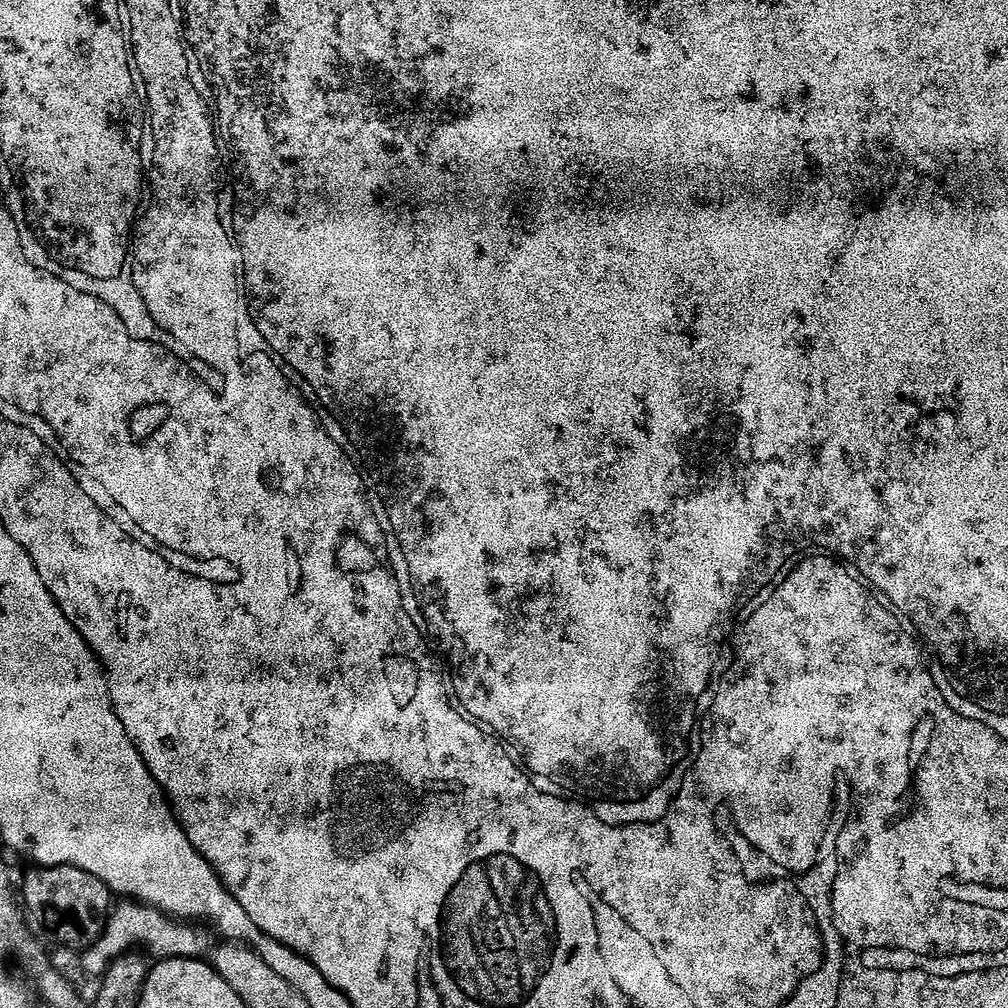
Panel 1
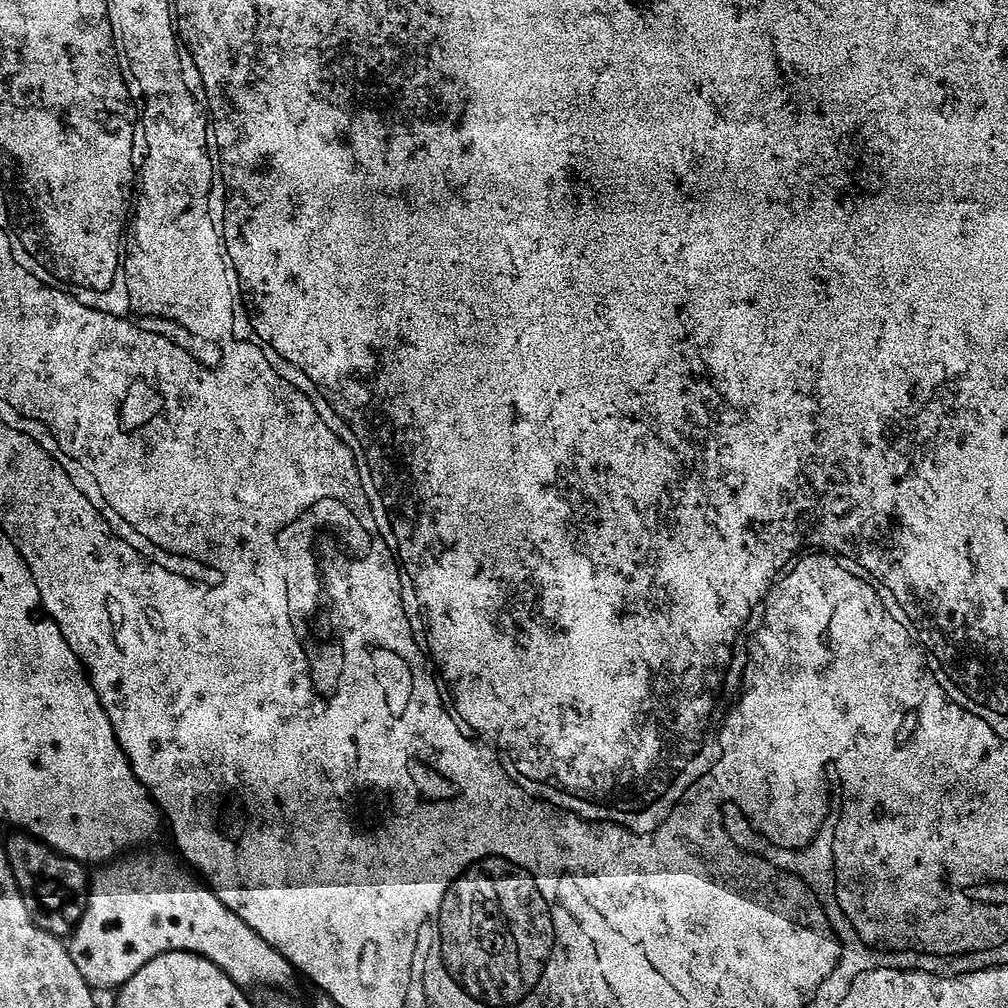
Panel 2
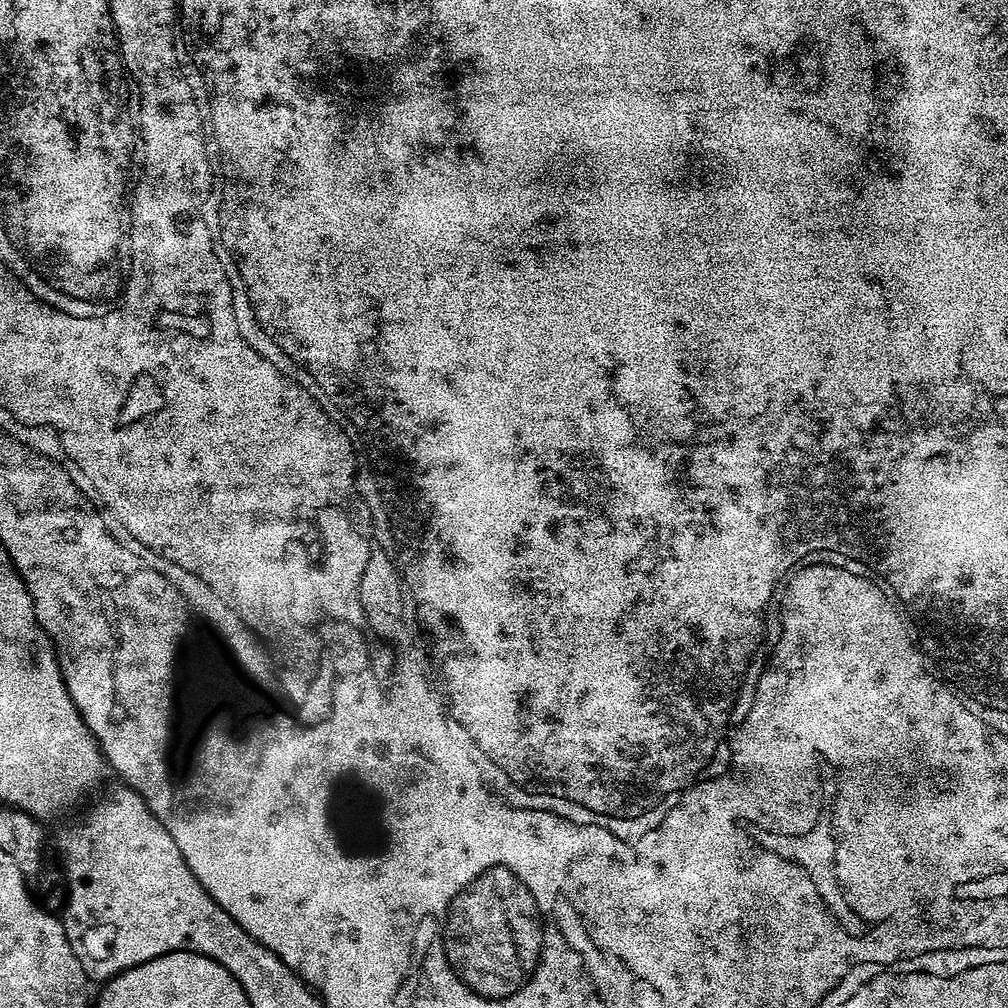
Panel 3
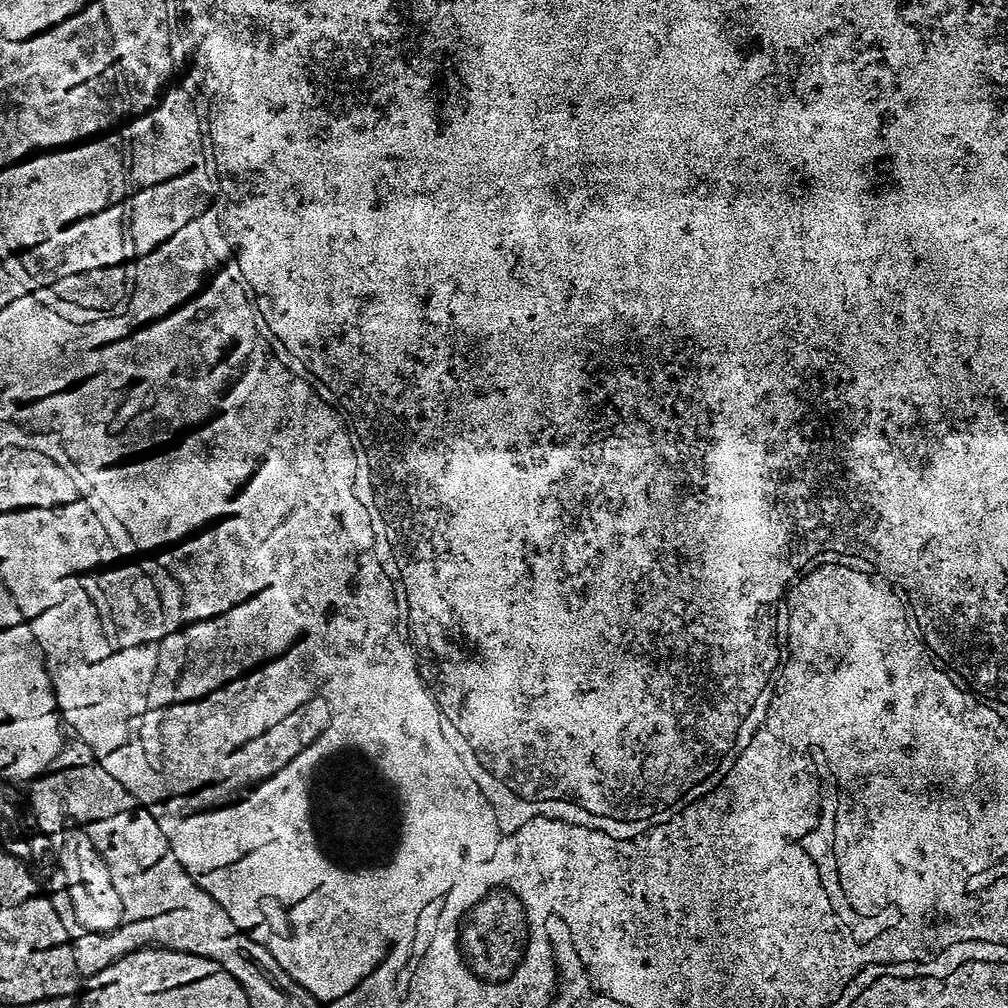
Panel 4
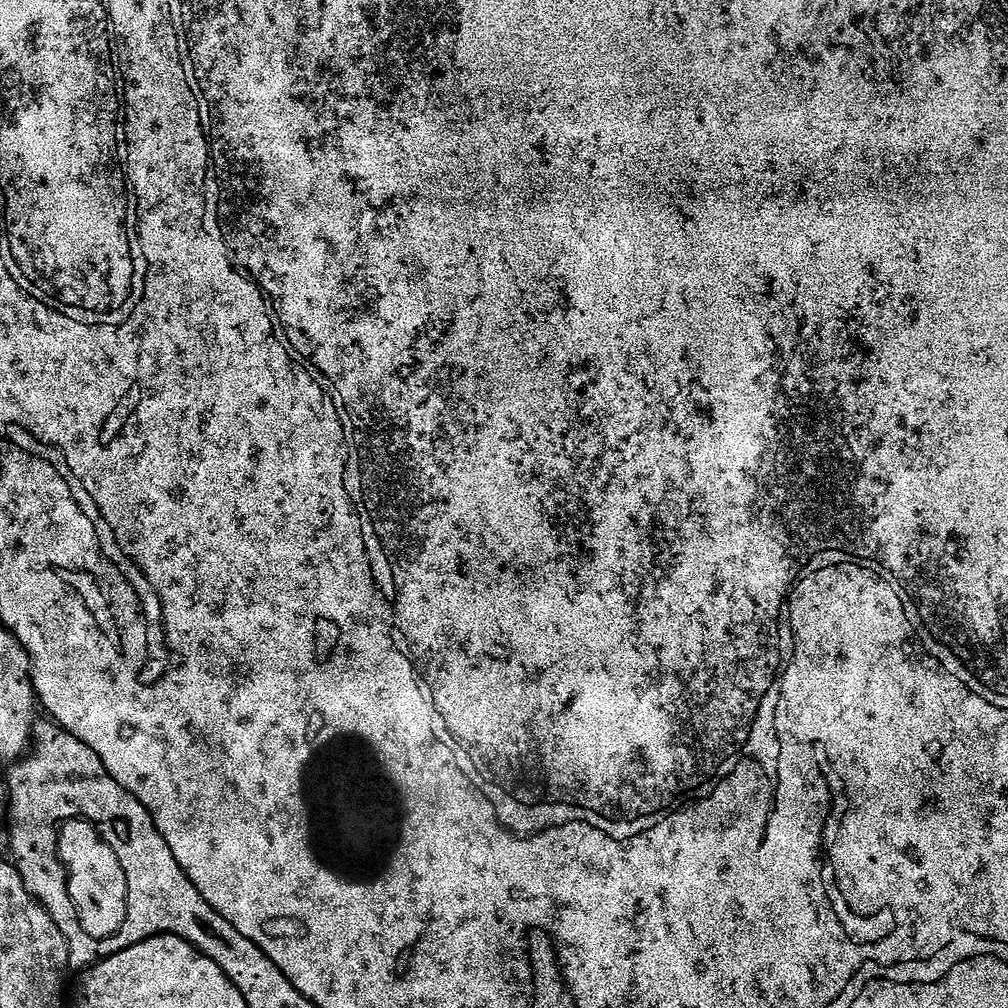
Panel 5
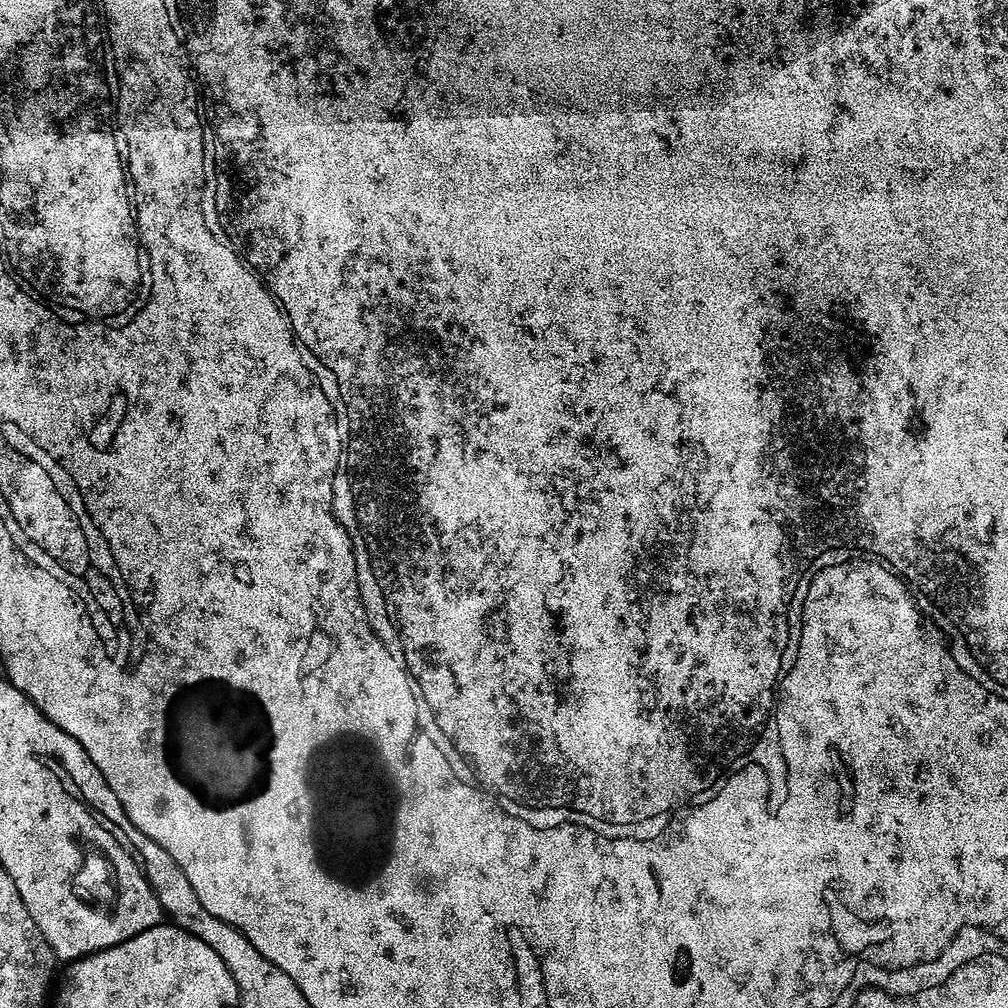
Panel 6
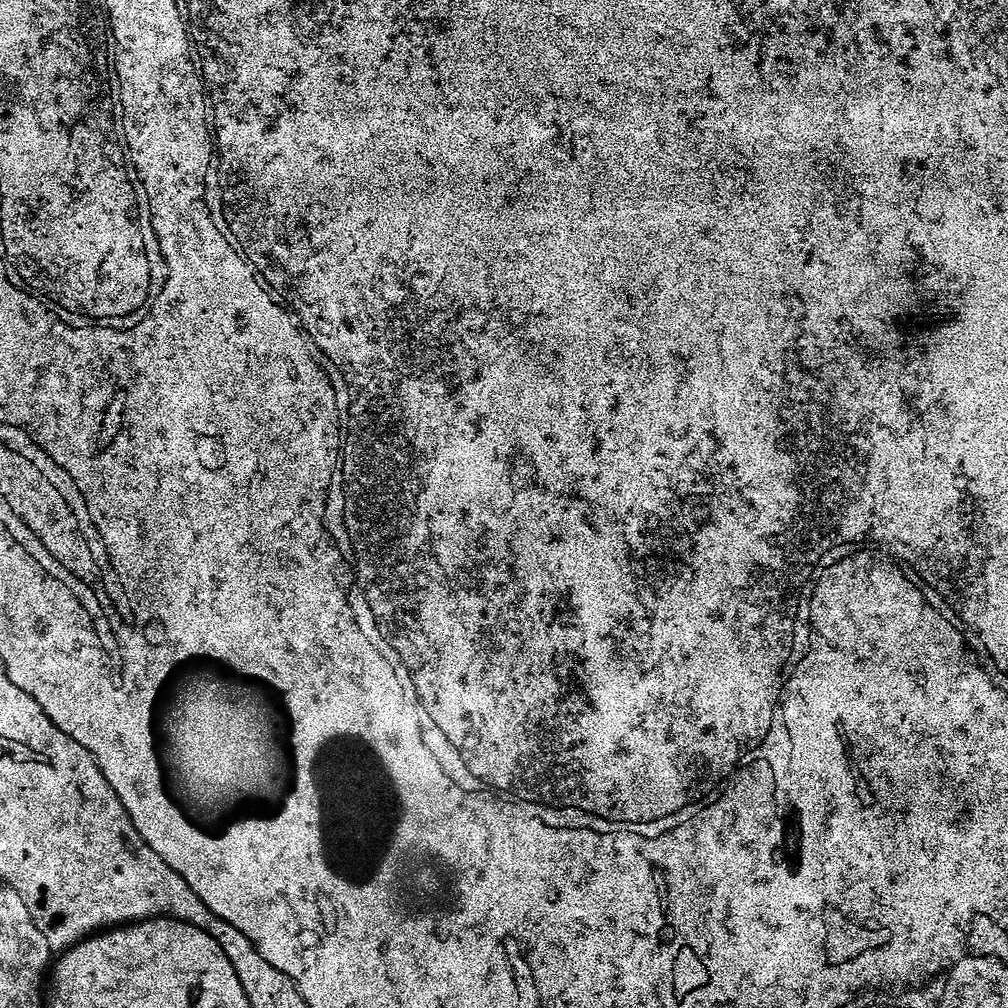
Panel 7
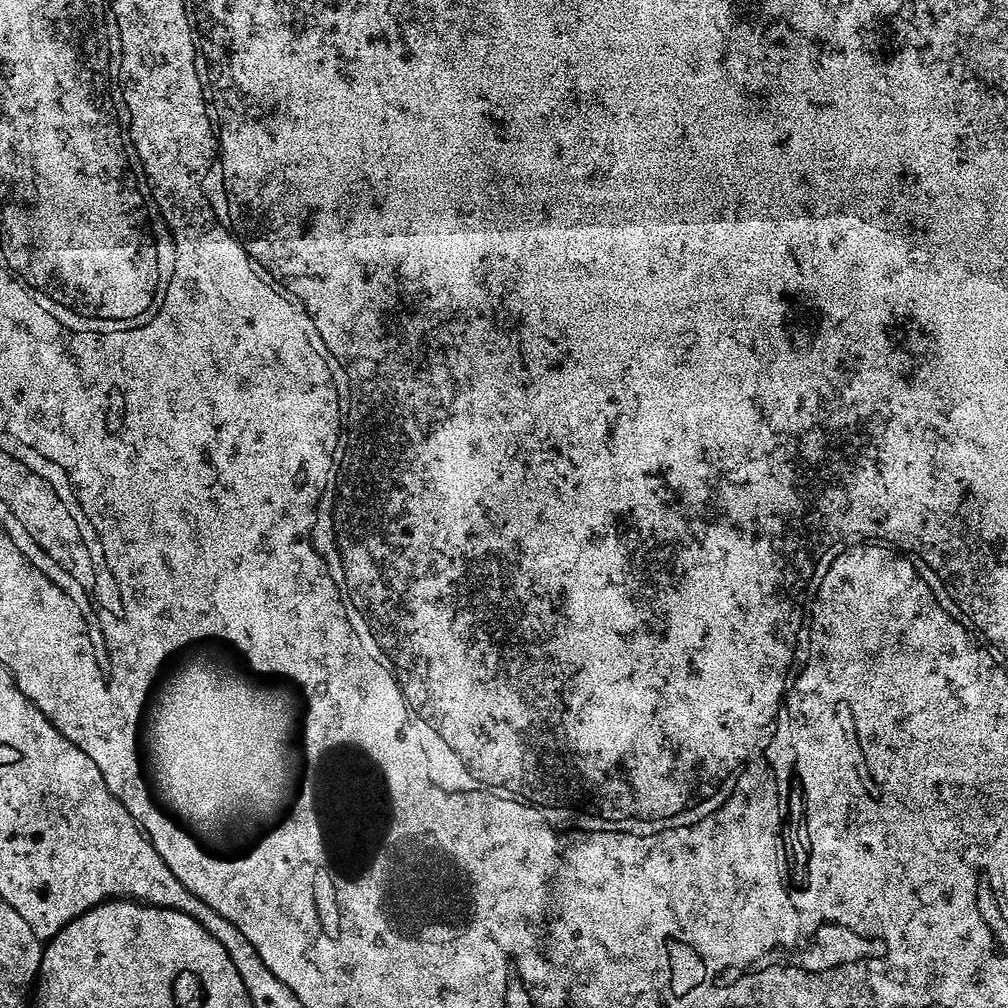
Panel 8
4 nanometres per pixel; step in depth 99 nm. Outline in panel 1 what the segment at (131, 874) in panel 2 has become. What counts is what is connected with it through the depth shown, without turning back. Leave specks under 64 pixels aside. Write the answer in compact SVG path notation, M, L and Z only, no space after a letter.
M120 902L113 907L105 923L103 935L83 953L84 968L90 975L96 976L95 978L103 977L104 972L117 958L139 949L136 948L139 944L145 948L143 951L149 957L156 956L152 958L157 961L200 958L213 947L211 935L213 936L213 933L207 927L181 922L139 902Z

